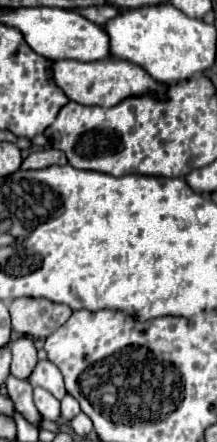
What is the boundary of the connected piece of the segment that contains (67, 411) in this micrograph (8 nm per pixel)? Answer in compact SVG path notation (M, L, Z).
M66 394L62 398L62 418L72 420L76 414L78 414L78 402L70 394Z

